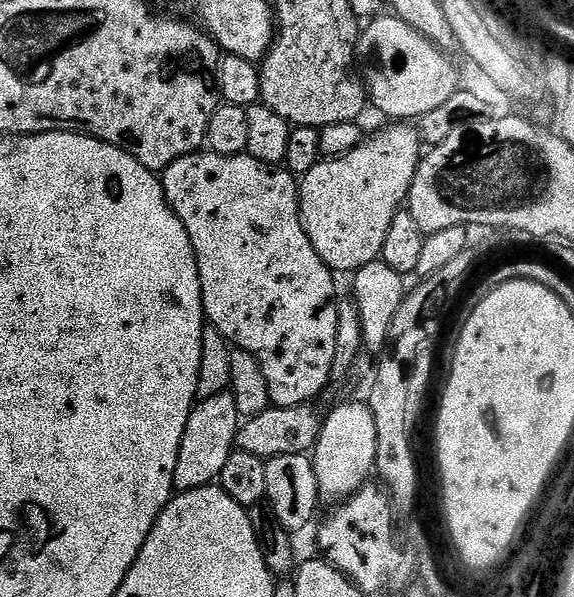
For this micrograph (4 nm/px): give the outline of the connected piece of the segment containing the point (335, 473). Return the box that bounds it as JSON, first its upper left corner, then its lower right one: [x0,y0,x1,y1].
[311,400,377,503]

